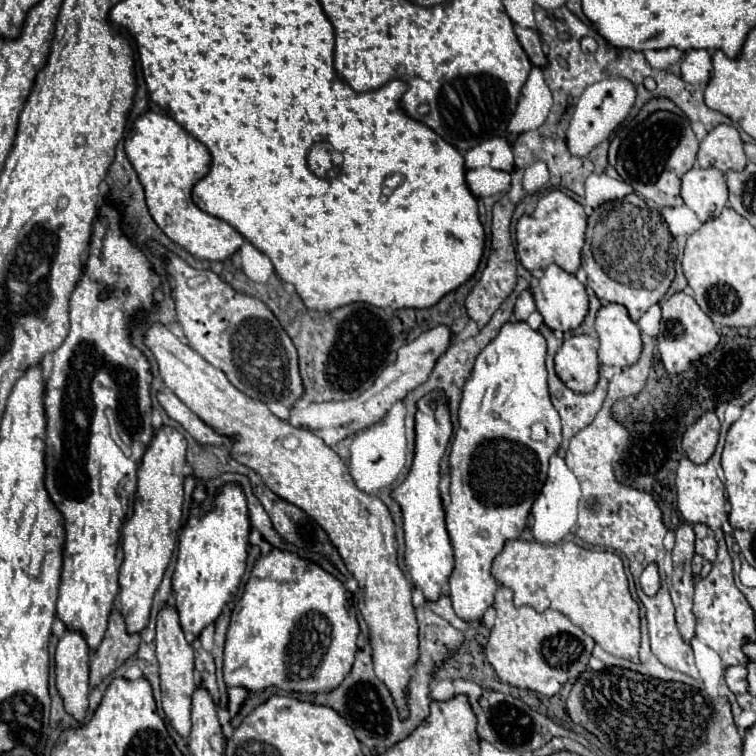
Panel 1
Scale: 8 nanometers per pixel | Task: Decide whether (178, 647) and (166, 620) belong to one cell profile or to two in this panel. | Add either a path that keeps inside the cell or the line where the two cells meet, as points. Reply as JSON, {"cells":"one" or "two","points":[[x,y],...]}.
{"cells":"one","points":[[169,635]]}

